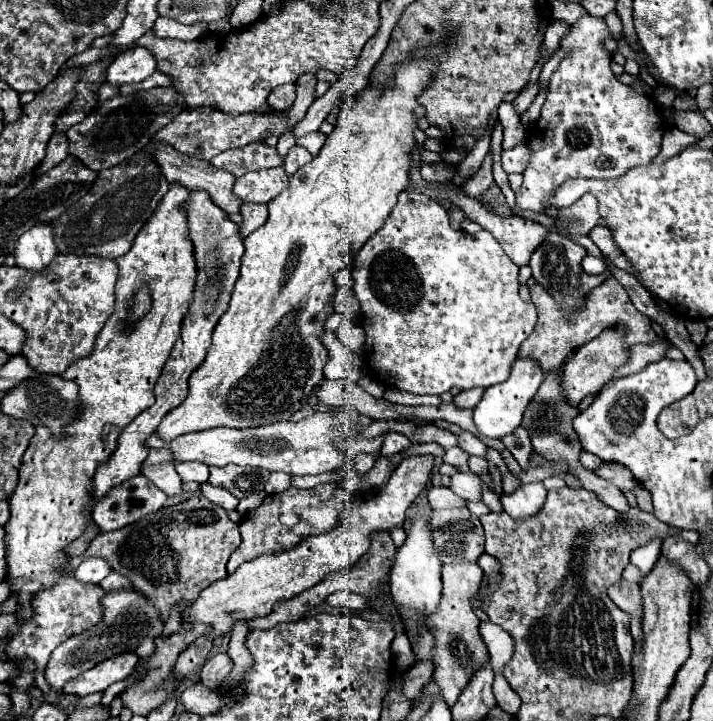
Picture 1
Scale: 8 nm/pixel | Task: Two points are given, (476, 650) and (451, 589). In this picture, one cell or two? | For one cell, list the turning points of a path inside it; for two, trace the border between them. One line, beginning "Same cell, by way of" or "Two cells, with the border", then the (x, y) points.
Same cell, by way of (466, 620)

